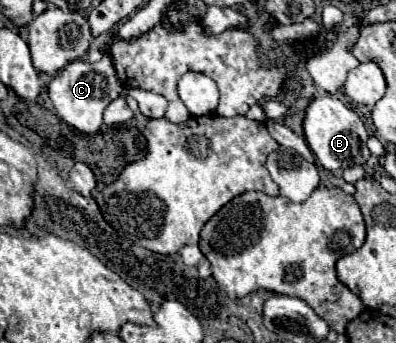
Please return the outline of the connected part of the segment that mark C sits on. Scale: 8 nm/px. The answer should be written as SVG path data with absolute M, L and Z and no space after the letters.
M103 56L99 62L83 62L73 60L67 64L51 82L49 82L49 98L55 106L57 116L69 126L77 128L83 134L97 134L103 124L103 110L109 102L113 102L123 92L123 86L115 74L111 56Z

